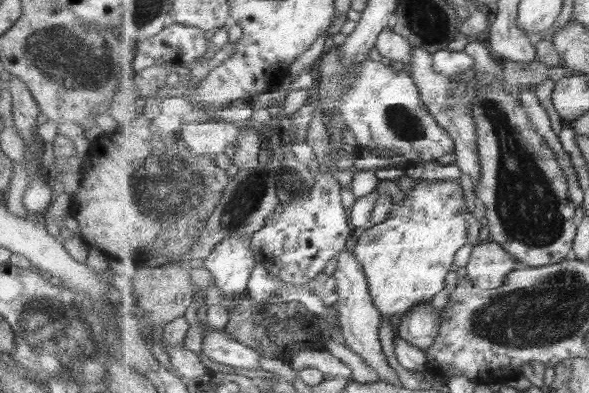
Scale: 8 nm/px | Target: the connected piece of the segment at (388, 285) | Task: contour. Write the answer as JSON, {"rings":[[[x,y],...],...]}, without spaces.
{"rings":[[[459,179],[443,181],[419,180],[414,189],[406,193],[406,197],[395,212],[385,222],[367,228],[358,236],[354,253],[359,262],[363,264],[365,274],[369,281],[376,307],[381,316],[393,324],[394,330],[403,322],[405,314],[414,306],[429,303],[435,294],[439,294],[445,288],[445,278],[453,270],[457,252],[466,244],[469,244],[469,227],[465,192],[461,188]]]}

